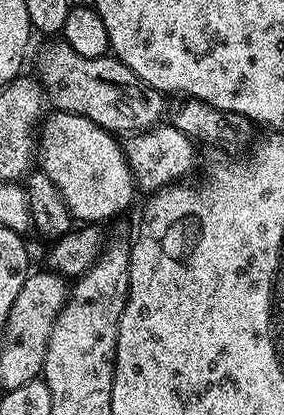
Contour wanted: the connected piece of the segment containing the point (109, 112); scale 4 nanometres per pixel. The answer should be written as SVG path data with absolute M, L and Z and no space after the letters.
M64 40L54 41L57 42L47 46L37 61L37 69L41 72L40 88L54 110L86 117L102 129L116 134L122 132L123 135L150 129L164 118L161 117L165 113L162 94L140 81L135 71L117 60L116 56L87 59L65 44Z

